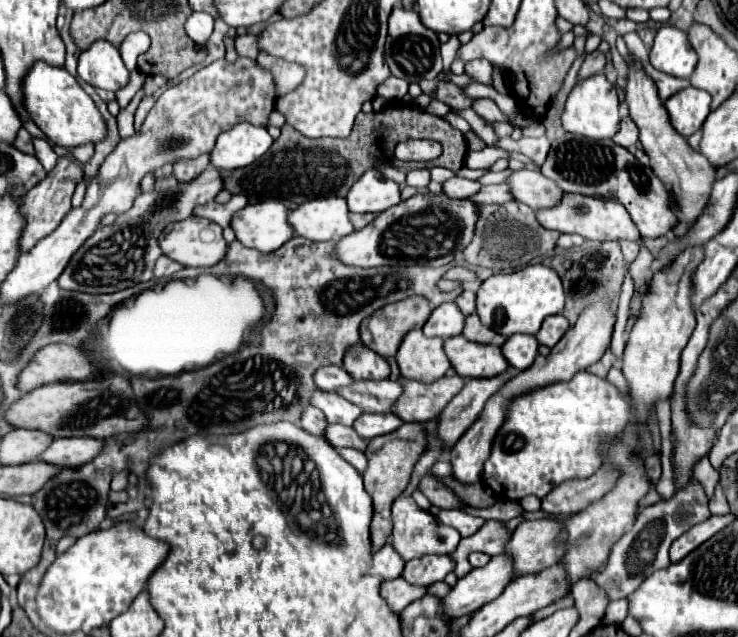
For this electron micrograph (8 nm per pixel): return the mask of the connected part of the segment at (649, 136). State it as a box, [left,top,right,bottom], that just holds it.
[626,62,716,234]

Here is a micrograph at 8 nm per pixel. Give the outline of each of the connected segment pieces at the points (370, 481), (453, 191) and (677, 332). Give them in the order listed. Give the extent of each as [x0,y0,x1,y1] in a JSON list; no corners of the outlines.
[[364,422,428,550],[444,176,482,198],[622,248,704,418]]

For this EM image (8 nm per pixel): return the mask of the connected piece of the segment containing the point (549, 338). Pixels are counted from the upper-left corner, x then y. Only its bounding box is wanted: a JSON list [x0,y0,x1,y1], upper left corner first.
[536,314,570,348]

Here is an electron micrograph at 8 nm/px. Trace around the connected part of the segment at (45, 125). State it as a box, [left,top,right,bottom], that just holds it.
[22,62,108,148]

